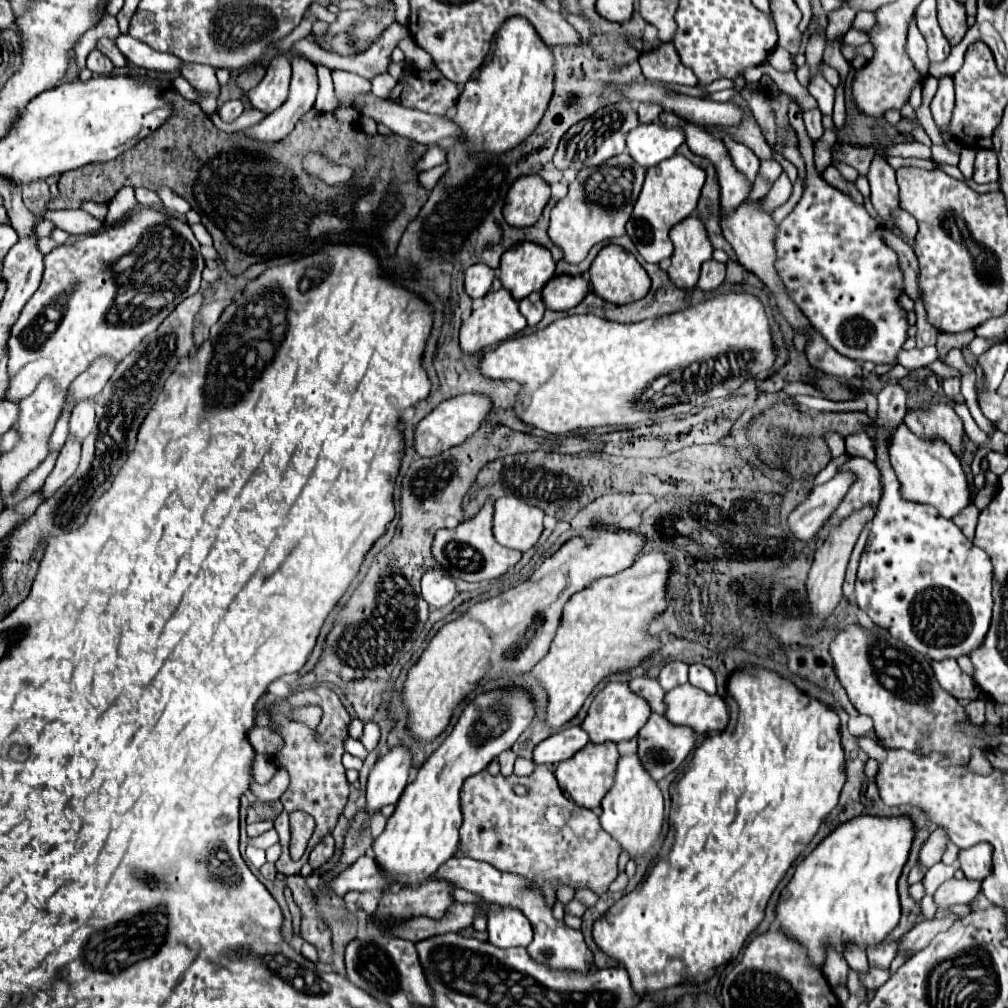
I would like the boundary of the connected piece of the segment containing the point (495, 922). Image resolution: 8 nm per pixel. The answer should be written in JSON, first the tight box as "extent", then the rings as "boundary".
{"extent":[488,906,532,948],"boundary":[[[488,906],[488,942],[498,948],[528,946],[532,942],[532,926],[528,918],[510,906]]]}

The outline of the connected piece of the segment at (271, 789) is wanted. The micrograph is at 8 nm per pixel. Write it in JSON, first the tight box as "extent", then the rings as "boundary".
{"extent":[250,768,288,802],"boundary":[[[278,768],[276,776],[268,784],[256,784],[256,782],[252,782],[252,788],[250,790],[262,802],[272,802],[272,800],[278,800],[284,794],[286,788],[288,788],[288,772],[282,770],[282,768]]]}

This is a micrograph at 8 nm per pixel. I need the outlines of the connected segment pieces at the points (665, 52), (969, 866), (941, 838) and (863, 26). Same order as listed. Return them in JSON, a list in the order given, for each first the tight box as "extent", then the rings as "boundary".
[{"extent":[640,44,698,86],"boundary":[[[660,44],[656,50],[640,56],[642,74],[650,82],[662,82],[662,84],[676,84],[676,86],[696,86],[698,78],[694,72],[686,66],[682,66],[674,46]]]},{"extent":[960,842,992,880],"boundary":[[[986,842],[960,850],[960,868],[970,880],[984,880],[992,872],[992,846]]]},{"extent":[920,828,950,866],"boundary":[[[936,828],[930,838],[926,840],[926,844],[922,846],[920,850],[920,864],[922,866],[934,866],[940,862],[944,850],[946,850],[946,844],[948,844],[950,838],[946,838],[946,830],[942,828]]]},{"extent":[852,11,876,31],"boundary":[[[860,11],[856,14],[852,27],[860,31],[870,30],[876,22],[875,15],[870,11]]]}]

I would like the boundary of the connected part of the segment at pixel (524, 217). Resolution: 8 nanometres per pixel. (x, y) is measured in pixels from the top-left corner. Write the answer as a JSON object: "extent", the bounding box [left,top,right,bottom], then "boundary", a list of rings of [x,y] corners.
{"extent":[502,176,550,226],"boundary":[[[522,176],[510,186],[502,214],[510,226],[532,226],[538,222],[548,198],[550,188],[540,176]]]}

